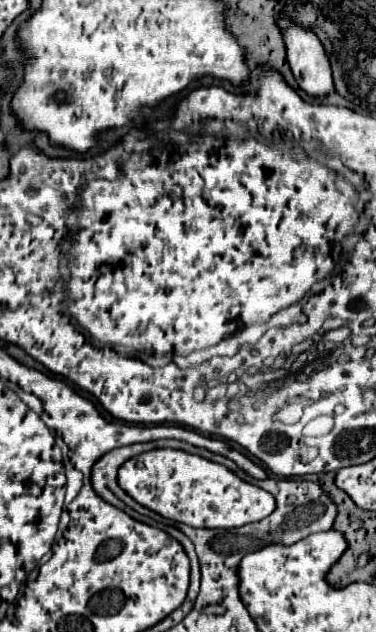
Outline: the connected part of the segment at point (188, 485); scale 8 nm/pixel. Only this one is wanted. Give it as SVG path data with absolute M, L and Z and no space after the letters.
M156 449L126 461L118 471L118 483L140 505L190 527L242 527L268 517L276 507L268 491L242 481L224 465L176 449Z

